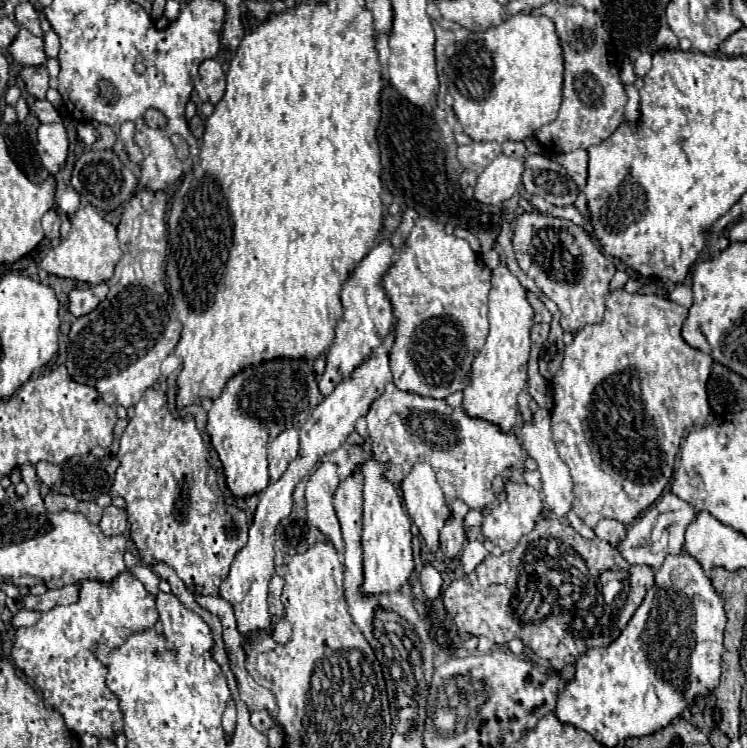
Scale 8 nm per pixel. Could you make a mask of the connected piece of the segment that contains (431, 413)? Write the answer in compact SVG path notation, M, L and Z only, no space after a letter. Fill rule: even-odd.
M393 383L372 404L366 422L374 442L376 462L386 466L386 476L392 484L398 486L410 472L408 468L424 460L424 452L430 450L430 466L446 500L460 498L476 510L496 500L490 490L494 476L522 460L522 446L514 434L504 434L496 424L486 420L470 418L464 410L450 408L444 400L402 392Z

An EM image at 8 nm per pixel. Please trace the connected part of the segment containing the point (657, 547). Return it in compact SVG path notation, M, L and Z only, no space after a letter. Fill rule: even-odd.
M672 492L662 494L660 500L656 500L656 504L652 504L652 508L644 510L632 524L626 526L626 538L620 540L618 544L614 544L614 548L622 554L622 558L626 562L646 564L652 570L658 570L666 556L670 556L670 554L676 556L682 552L684 532L686 532L686 526L694 520L694 516L696 516L696 510L690 504L682 502Z

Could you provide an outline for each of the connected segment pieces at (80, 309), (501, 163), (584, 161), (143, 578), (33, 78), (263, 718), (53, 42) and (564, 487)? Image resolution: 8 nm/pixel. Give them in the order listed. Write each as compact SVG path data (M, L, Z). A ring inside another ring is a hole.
M98 284L98 286L90 286L90 288L76 288L68 294L68 312L72 316L84 316L88 312L92 312L108 294L108 286L106 284Z
M498 156L480 176L474 186L474 198L482 204L502 204L510 200L522 180L522 160Z
M574 150L568 154L560 154L558 162L566 168L578 188L584 188L588 176L588 154L586 150Z
M146 565L137 566L134 568L130 568L130 572L146 586L146 590L152 594L152 596L156 596L160 590L158 590L158 584L160 584L160 578L148 568Z
M44 64L40 66L28 66L20 70L20 78L26 84L26 92L38 100L46 96L48 90L48 70Z
M254 712L250 716L250 724L260 732L268 732L272 728L272 716L270 712Z
M50 30L50 32L44 36L44 50L46 50L46 58L56 58L56 56L58 56L60 44L58 44L56 32Z
M538 408L534 414L532 414L532 422L524 422L522 428L520 428L520 440L522 440L522 446L526 448L528 456L536 460L538 464L538 472L540 472L540 478L542 478L542 496L544 496L544 502L552 508L552 512L556 516L566 516L568 510L572 508L572 478L570 478L570 472L568 472L568 466L560 460L558 452L556 452L556 444L552 440L552 432L550 432L550 412L546 408Z

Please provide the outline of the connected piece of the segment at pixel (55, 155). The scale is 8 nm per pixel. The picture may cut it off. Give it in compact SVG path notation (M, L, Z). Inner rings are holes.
M40 124L36 152L50 174L56 174L66 162L69 140L62 124Z

